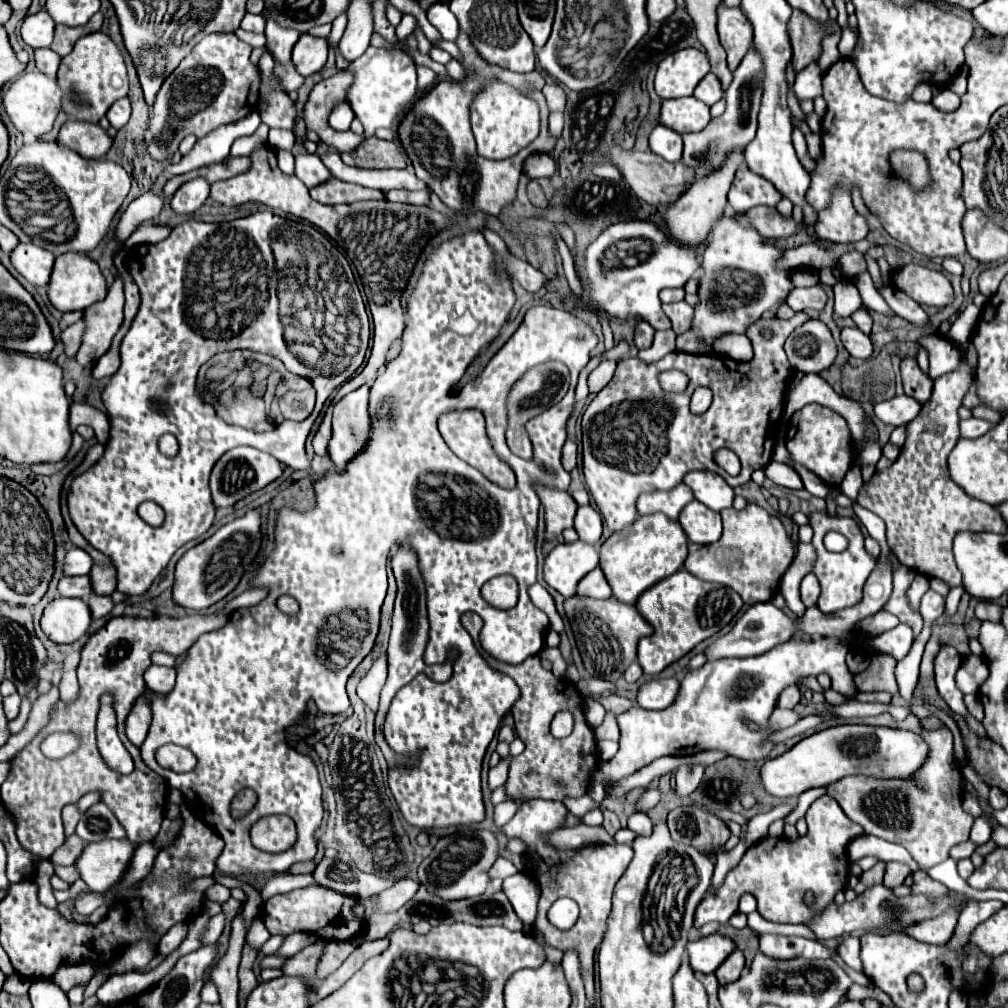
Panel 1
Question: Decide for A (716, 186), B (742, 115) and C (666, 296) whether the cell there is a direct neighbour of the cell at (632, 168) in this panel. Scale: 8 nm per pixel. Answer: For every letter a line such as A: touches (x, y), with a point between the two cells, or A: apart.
A: touches (681, 194)
B: touches (689, 166)
C: apart

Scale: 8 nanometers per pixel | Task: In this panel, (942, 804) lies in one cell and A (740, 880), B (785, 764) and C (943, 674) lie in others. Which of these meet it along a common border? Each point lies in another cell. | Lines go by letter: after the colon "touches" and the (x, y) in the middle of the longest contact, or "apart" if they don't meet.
A: touches (845, 813)
B: touches (871, 777)
C: apart

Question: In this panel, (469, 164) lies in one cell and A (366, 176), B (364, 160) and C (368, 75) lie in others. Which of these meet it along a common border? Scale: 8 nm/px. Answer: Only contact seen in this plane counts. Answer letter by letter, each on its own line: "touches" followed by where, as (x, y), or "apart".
A: touches (423, 181)
B: touches (405, 151)
C: touches (406, 114)

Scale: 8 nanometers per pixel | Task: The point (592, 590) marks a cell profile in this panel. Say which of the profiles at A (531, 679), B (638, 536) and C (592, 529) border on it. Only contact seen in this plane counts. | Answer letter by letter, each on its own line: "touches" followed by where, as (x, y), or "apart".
A: apart
B: touches (605, 580)
C: apart

